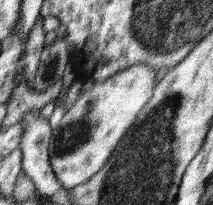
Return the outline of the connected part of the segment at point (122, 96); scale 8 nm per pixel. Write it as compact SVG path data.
M135 64L104 82L95 83L65 112L59 126L52 129L48 148L53 173L65 189L83 185L105 167L139 112L151 101L157 84L155 75L147 64Z

